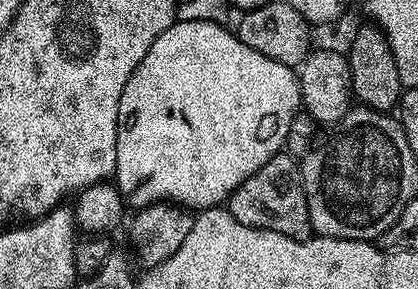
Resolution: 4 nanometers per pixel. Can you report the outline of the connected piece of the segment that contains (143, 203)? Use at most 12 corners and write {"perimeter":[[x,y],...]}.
{"perimeter":[[176,21],[117,109],[128,208],[226,204],[284,150],[299,77]]}

